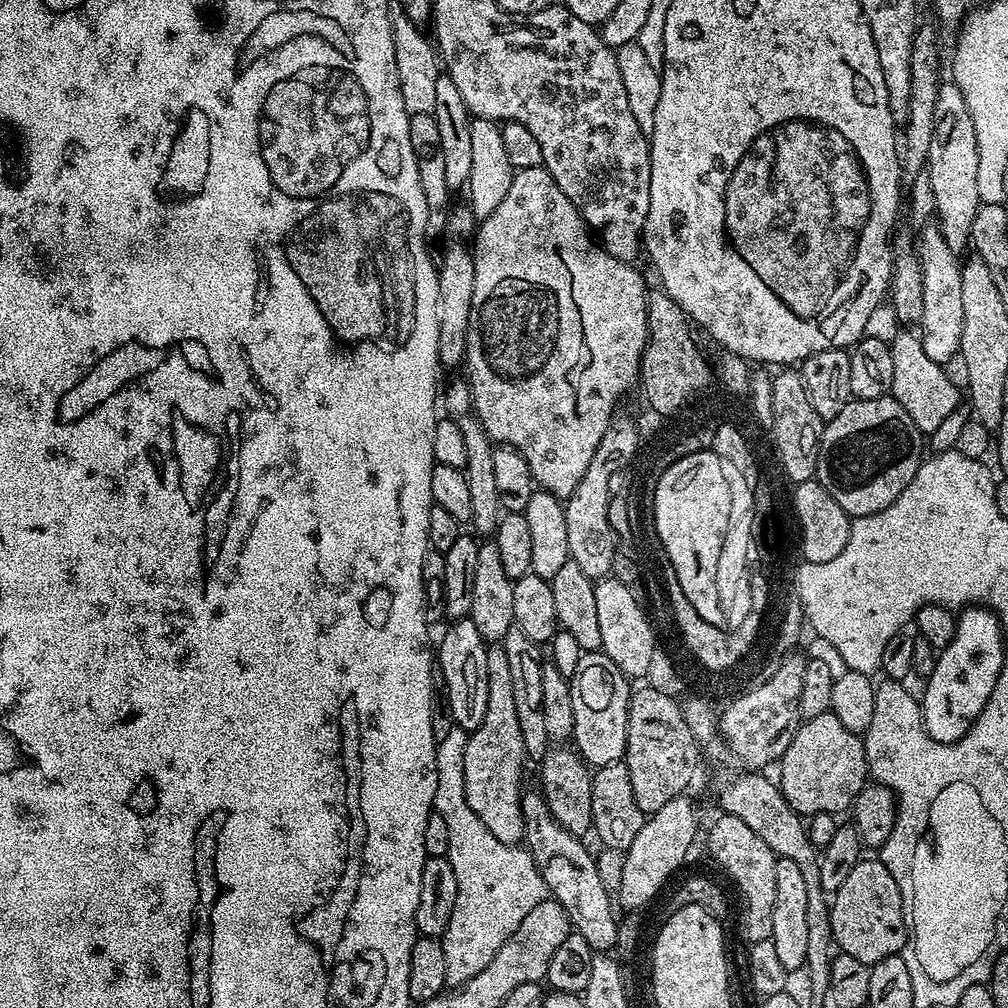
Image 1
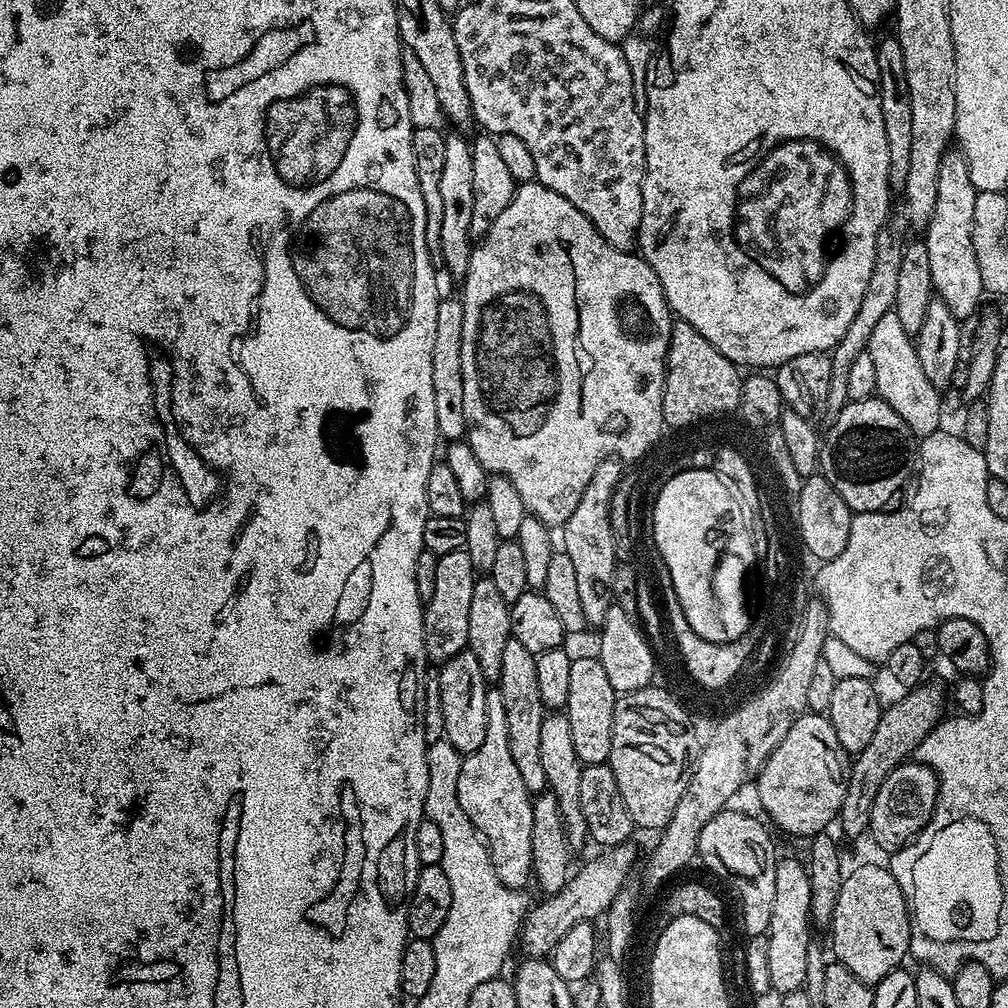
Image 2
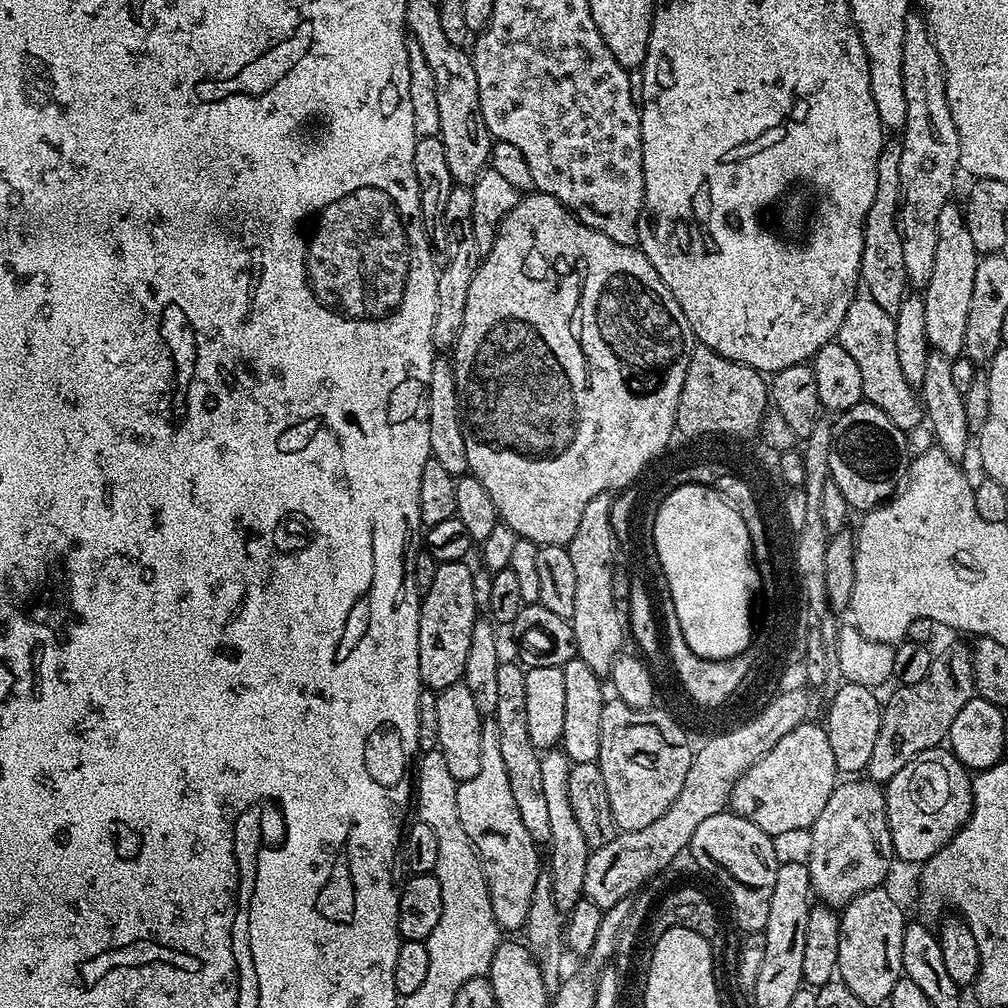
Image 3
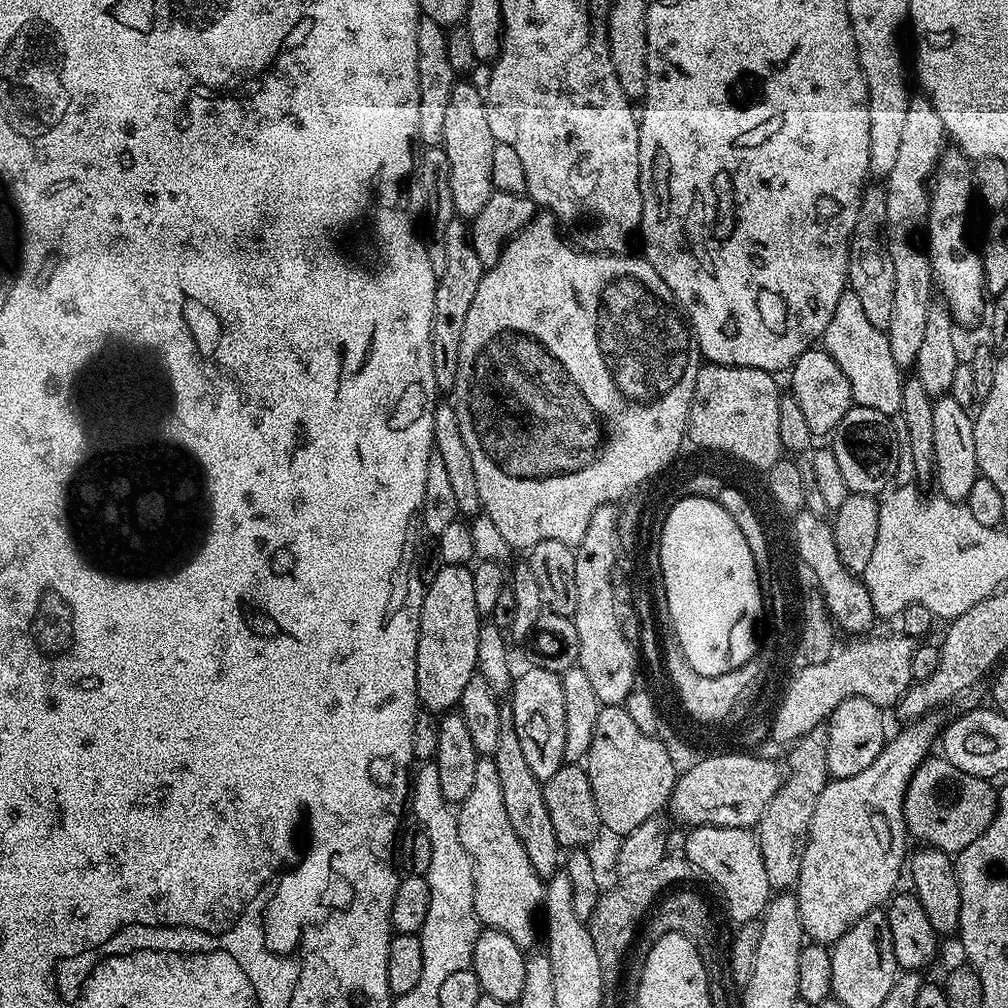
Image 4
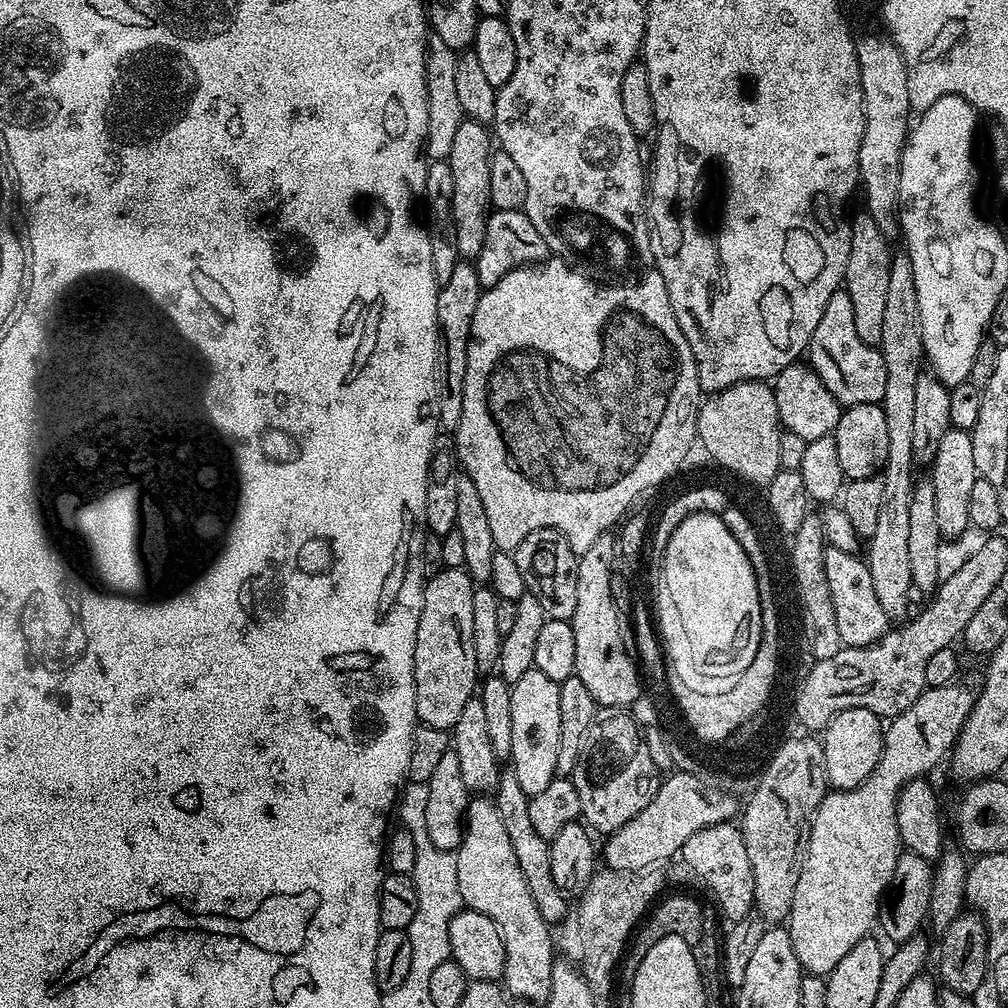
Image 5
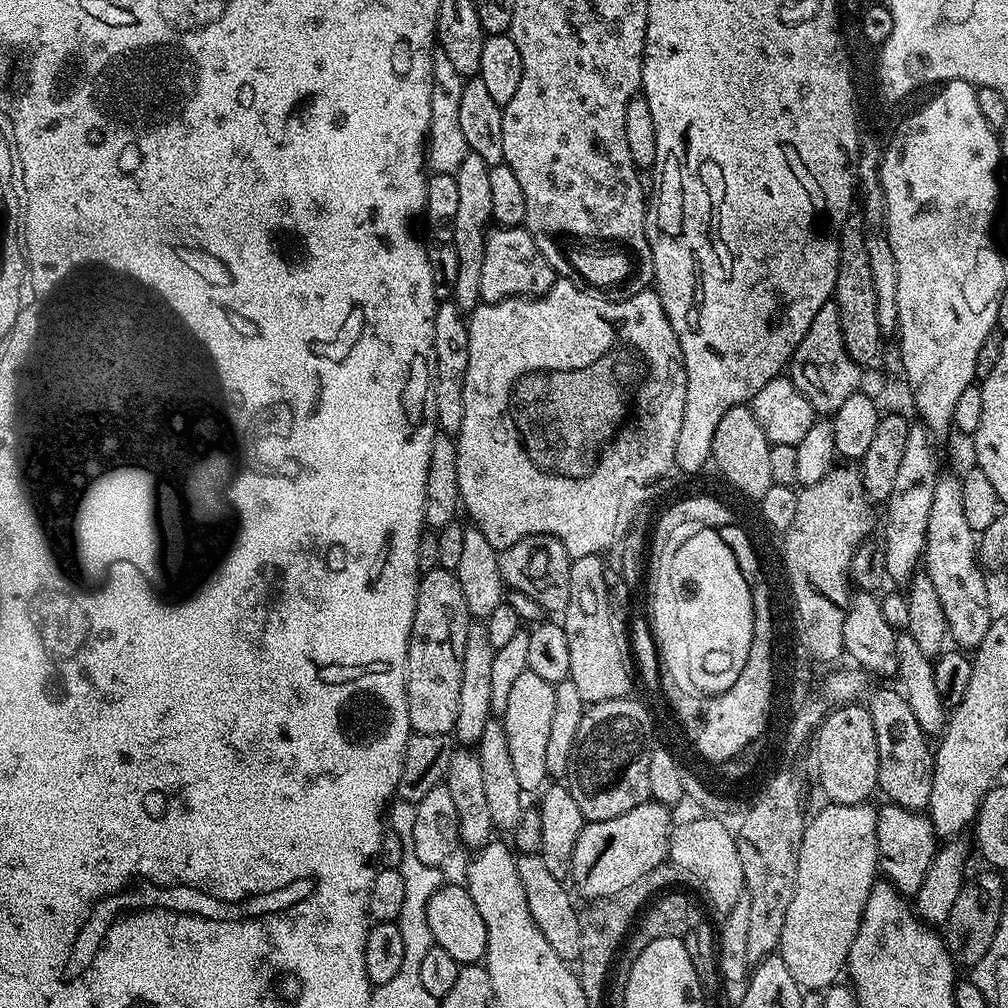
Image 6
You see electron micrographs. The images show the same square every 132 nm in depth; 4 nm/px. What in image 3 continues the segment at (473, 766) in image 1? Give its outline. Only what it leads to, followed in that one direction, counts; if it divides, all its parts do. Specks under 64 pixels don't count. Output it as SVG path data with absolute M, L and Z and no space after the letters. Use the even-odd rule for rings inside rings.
M488 718L481 726L481 762L478 774L469 781L457 783L458 822L466 830L466 838L474 845L488 884L490 906L501 929L523 929L526 913L530 911L530 898L534 894L534 882L542 874L542 852L530 838L522 818L518 818L518 805L514 803L506 766L502 762L502 750L498 750L498 734L495 719Z

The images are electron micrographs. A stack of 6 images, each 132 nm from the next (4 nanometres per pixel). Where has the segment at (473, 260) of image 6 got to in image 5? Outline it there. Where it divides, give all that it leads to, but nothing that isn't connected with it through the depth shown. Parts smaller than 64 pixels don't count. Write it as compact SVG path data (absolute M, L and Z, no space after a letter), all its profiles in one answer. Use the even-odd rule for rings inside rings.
M463 119L458 126L457 133L454 134L454 143L450 146L448 155L448 165L450 174L454 174L454 202L450 209L450 220L456 224L456 240L454 247L461 257L474 258L482 250L482 242L486 238L486 222L492 208L490 198L490 157L494 151L494 136L485 125L477 120Z

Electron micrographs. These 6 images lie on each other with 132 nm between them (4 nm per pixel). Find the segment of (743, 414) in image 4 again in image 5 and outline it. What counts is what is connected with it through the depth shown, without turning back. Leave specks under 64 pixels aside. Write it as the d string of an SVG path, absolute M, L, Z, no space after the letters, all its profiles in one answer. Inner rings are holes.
M743 380L720 392L711 393L701 403L700 413L696 415L699 447L704 447L725 468L725 473L737 471L751 480L765 481L767 484L782 471L778 458L778 438L781 431L778 402L774 402L772 384L762 380Z

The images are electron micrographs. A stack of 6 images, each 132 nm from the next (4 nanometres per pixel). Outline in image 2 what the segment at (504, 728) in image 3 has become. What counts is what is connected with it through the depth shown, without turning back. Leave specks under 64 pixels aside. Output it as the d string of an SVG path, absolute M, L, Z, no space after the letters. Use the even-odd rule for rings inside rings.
M511 639L506 642L506 651L502 653L502 674L498 681L502 694L502 702L506 706L506 730L510 734L510 755L518 765L522 774L522 782L526 782L529 794L539 794L548 787L546 773L542 770L542 762L538 758L538 734L542 731L542 722L546 709L542 696L538 694L538 670L536 657L522 646L522 642Z

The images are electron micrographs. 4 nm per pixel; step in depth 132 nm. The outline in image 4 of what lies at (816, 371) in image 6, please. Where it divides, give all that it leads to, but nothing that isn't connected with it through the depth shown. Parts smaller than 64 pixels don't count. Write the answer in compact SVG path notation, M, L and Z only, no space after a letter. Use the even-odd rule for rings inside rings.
M845 290L842 298L838 298L838 306L834 306L834 318L830 318L822 337L822 347L830 354L830 358L834 358L838 370L846 374L853 401L859 407L878 410L889 418L899 413L905 377L894 362L894 354L890 354L890 342L885 329L870 326L858 294Z

